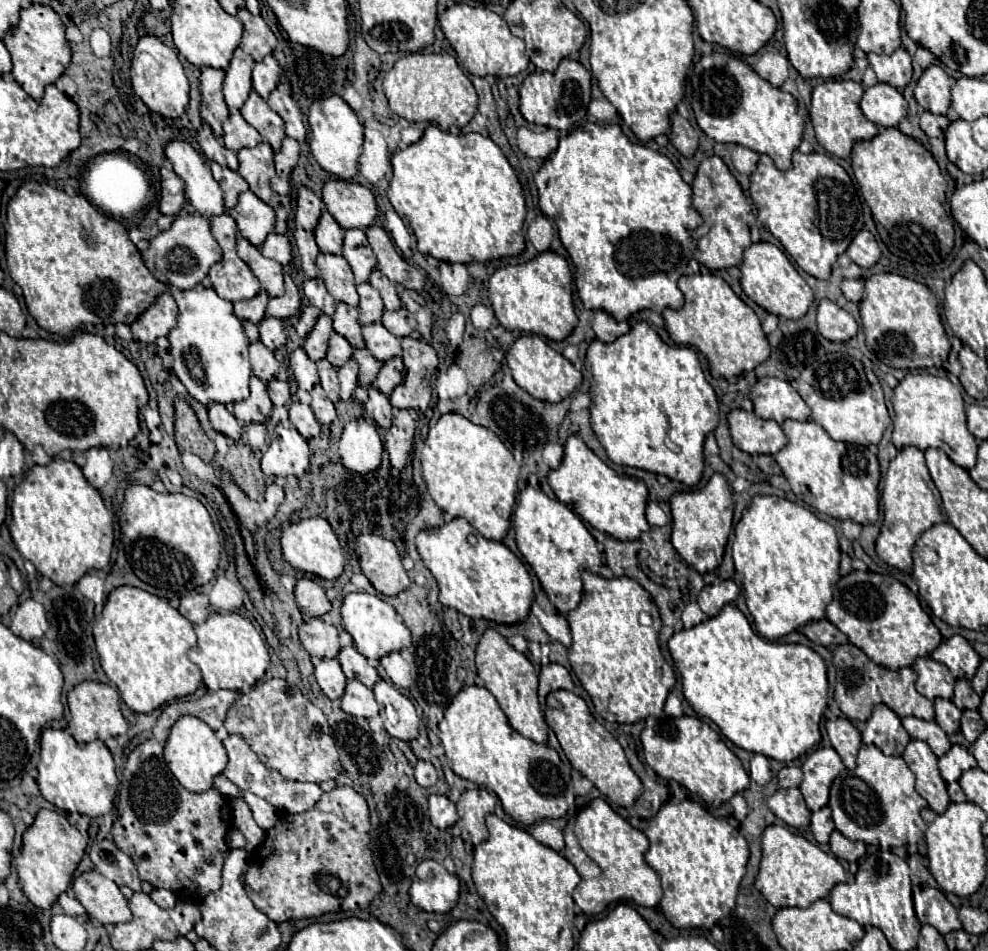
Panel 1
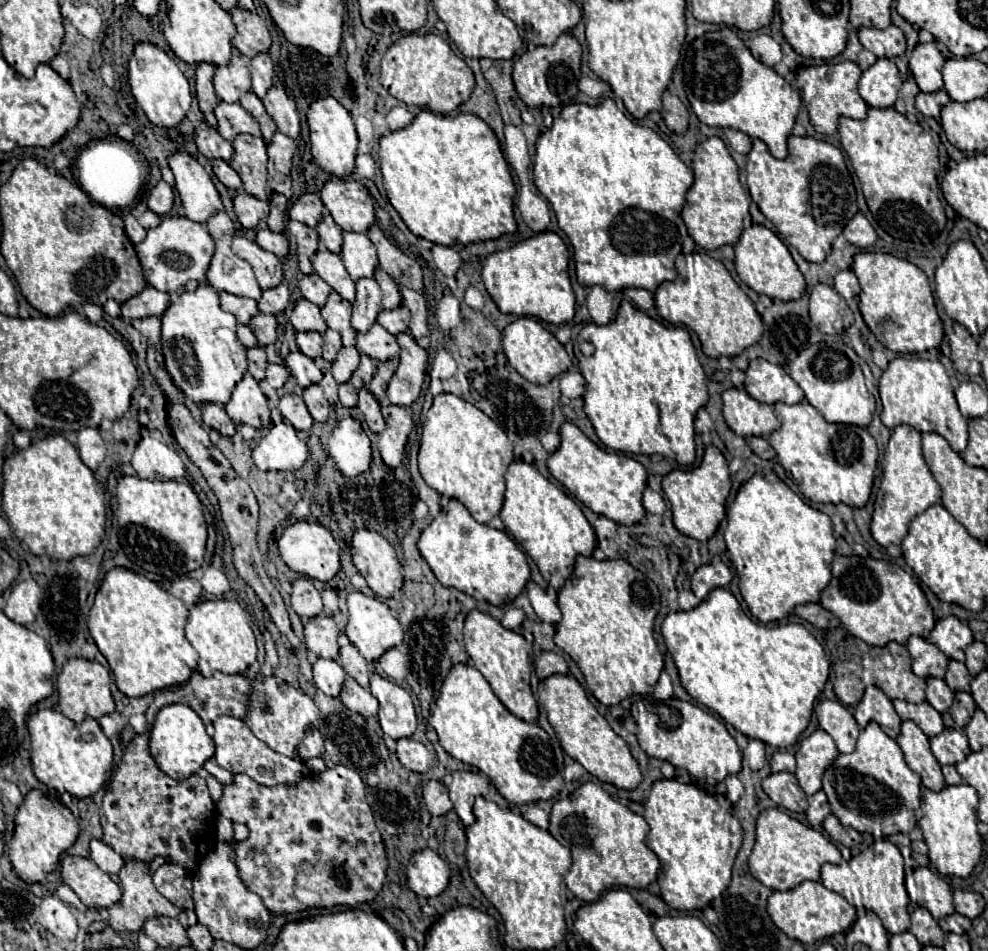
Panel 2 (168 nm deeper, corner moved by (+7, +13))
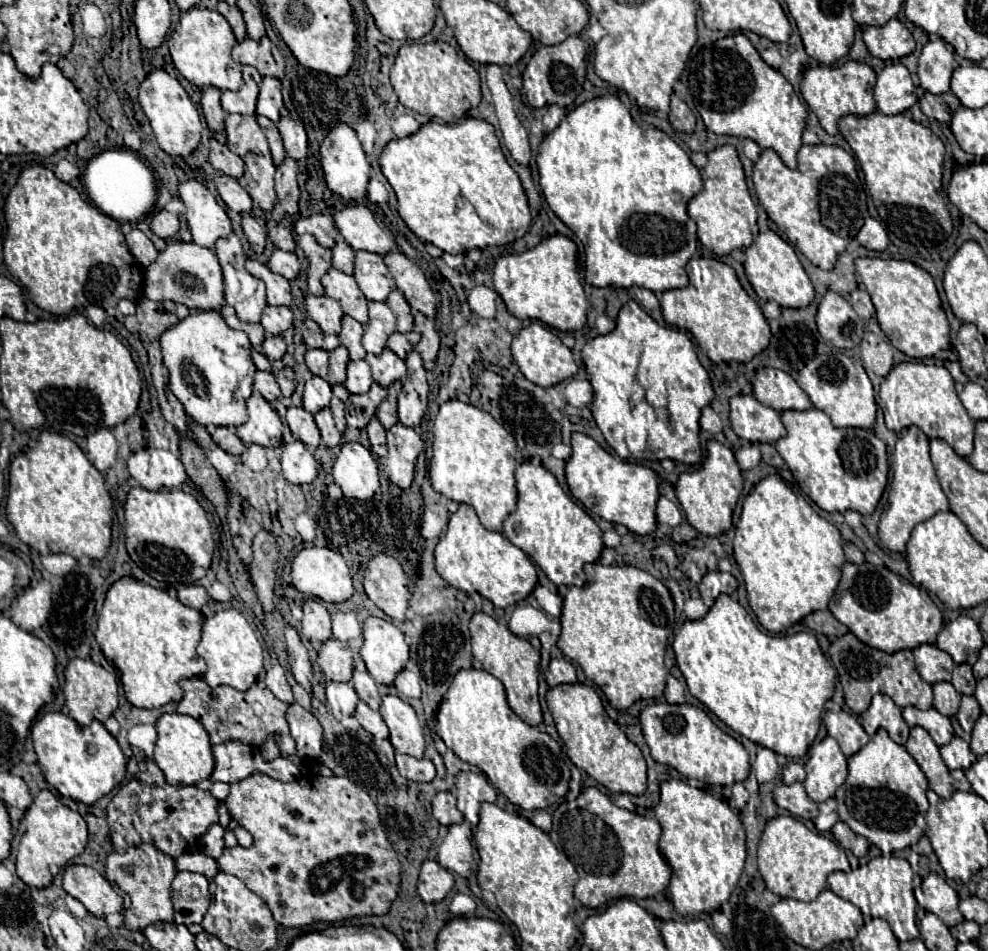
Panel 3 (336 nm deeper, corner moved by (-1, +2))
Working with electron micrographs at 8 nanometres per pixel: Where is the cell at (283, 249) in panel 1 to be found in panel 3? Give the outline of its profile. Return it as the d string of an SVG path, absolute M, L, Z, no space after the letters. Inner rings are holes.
M274 249L268 261L268 267L272 271L276 271L278 275L284 275L286 279L294 279L300 271L300 261L294 253L290 251L282 251L282 249Z

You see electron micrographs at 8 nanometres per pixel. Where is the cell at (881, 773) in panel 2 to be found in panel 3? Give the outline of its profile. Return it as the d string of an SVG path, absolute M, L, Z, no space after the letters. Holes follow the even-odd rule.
M880 729L868 745L848 757L848 777L836 789L834 799L838 803L840 821L876 845L882 855L890 855L918 843L924 835L924 815L928 811L926 791L928 779L918 763L902 745L894 743L888 733Z

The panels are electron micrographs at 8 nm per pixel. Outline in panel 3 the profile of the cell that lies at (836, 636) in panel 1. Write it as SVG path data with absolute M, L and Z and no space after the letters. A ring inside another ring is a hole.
M828 609L826 611L814 611L812 615L806 615L804 625L808 625L812 631L822 633L826 637L842 637L848 633L848 627L842 625Z

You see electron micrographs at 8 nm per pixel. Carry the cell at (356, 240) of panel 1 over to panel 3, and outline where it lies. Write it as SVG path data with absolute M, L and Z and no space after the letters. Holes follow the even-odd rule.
M356 251L354 279L368 301L386 301L392 287L396 287L382 255L368 251Z

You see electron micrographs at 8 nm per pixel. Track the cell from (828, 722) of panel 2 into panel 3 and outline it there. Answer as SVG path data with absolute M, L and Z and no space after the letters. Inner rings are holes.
M826 711L824 725L828 729L828 735L838 741L838 745L846 757L852 757L870 741L870 735L862 729L862 725L856 721L856 717L846 711L838 711L838 713Z

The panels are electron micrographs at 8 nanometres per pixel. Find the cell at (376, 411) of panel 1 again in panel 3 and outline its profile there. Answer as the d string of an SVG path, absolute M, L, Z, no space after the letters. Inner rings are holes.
M376 417L370 419L368 423L368 435L370 435L370 447L372 451L378 455L378 457L384 457L386 455L386 429L380 425L380 421Z

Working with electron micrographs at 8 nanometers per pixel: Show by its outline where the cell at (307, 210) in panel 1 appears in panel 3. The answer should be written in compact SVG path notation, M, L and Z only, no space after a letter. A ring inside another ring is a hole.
M310 215L306 219L298 219L294 223L294 231L298 235L304 235L304 233L310 233L316 237L316 241L322 245L322 247L332 247L332 243L336 243L336 235L338 235L338 229L332 221L332 217L328 215Z

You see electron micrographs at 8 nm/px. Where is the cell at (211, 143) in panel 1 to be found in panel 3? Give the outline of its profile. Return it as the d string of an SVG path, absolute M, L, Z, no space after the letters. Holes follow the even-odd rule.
M210 139L210 165L234 179L238 179L244 173L244 161L240 155L232 153L226 145L218 143L216 139Z

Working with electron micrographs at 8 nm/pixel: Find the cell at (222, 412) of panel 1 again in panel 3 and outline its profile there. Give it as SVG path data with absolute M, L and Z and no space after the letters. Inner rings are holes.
M214 427L212 429L212 439L214 439L216 445L220 445L224 451L228 451L232 455L240 455L240 453L246 451L246 445L234 433L232 427Z

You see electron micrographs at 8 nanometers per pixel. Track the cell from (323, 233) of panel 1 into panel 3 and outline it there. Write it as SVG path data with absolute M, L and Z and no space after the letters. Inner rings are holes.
M338 237L332 247L332 267L350 275L354 271L354 255L356 251L342 237Z

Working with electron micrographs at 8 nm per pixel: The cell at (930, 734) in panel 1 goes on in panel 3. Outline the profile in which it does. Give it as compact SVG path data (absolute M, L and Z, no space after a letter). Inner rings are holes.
M904 707L902 715L904 715L904 721L908 723L908 727L916 727L918 725L918 727L926 729L938 747L946 745L954 737L950 719L940 715L934 707L926 709L926 711L920 711L916 707Z

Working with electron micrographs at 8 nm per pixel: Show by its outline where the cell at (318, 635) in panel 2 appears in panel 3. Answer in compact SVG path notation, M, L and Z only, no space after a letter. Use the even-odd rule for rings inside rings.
M336 637L322 643L316 663L332 681L350 681L352 677L352 651L346 641Z

